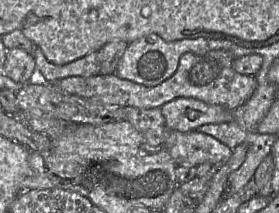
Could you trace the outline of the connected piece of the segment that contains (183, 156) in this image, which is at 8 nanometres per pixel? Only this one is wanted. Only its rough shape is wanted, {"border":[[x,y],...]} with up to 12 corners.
{"border":[[124,107],[148,152],[178,167],[220,168],[233,154],[198,130],[171,129],[159,107]]}

